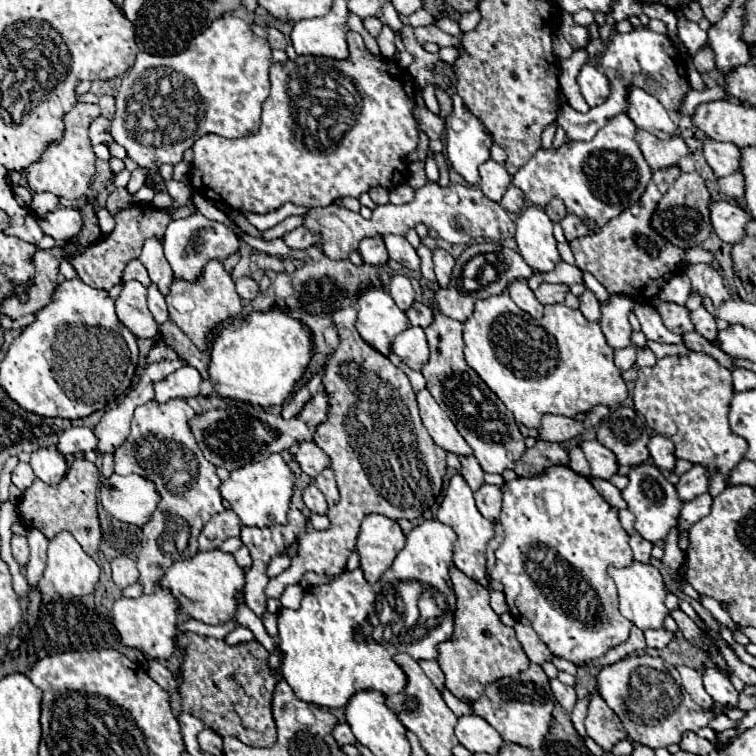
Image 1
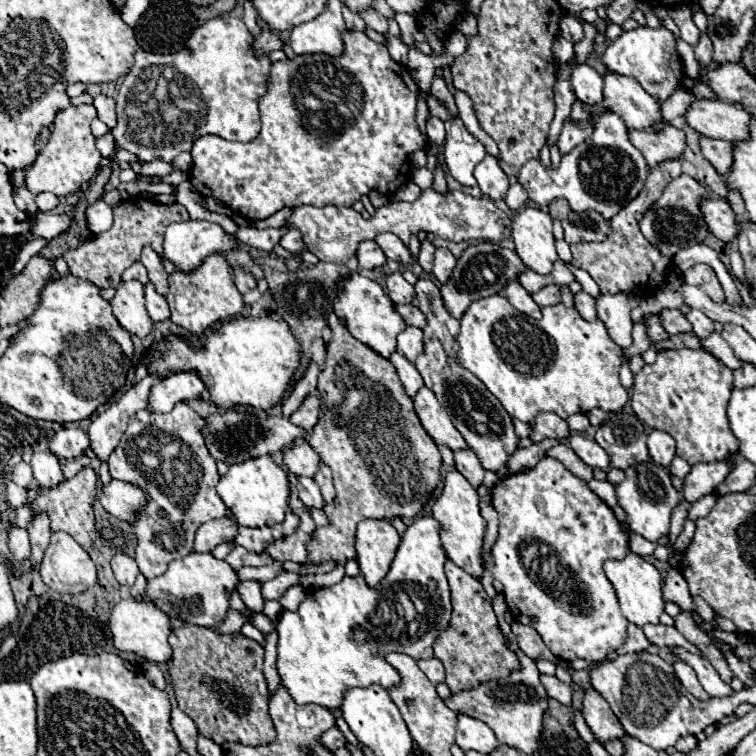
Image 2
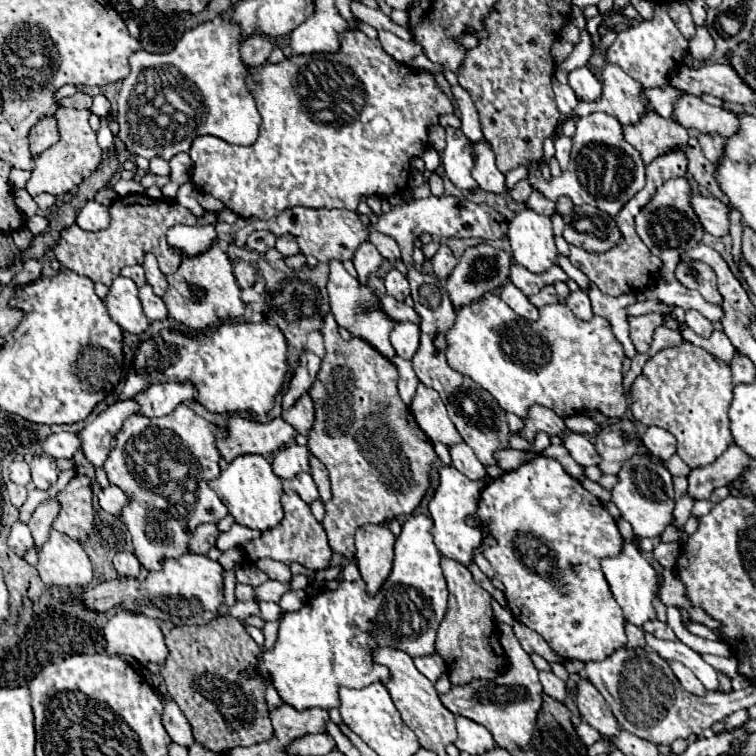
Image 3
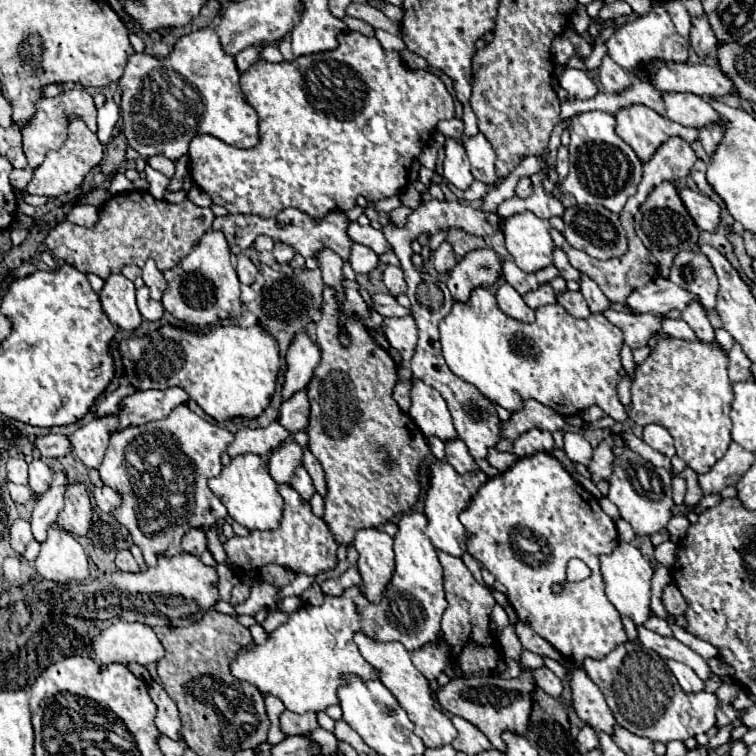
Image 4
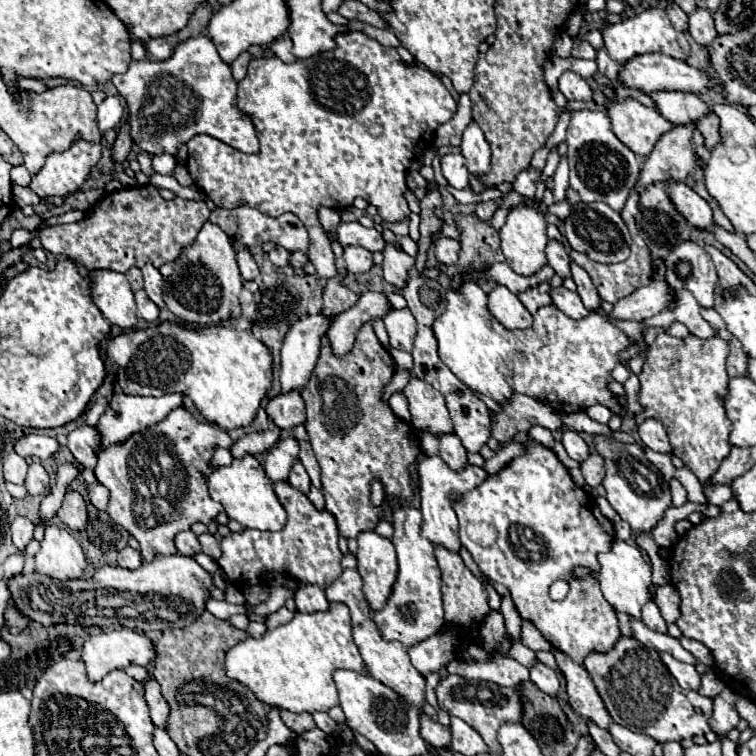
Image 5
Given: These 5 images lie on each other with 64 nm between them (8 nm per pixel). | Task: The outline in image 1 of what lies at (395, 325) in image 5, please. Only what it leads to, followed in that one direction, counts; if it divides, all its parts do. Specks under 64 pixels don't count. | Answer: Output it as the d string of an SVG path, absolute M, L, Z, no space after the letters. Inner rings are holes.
M406 328L404 332L400 332L390 346L390 352L396 354L408 368L420 372L422 366L428 362L430 350L428 350L428 342L426 342L426 334L422 328Z

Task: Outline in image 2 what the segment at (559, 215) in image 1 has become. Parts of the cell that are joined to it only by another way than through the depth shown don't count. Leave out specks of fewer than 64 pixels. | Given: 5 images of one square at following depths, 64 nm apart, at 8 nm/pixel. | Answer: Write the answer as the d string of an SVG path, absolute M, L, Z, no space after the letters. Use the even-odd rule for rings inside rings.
M558 198L558 200L554 200L554 202L548 206L548 214L550 214L554 220L564 220L564 218L570 214L570 206L566 204L566 200Z

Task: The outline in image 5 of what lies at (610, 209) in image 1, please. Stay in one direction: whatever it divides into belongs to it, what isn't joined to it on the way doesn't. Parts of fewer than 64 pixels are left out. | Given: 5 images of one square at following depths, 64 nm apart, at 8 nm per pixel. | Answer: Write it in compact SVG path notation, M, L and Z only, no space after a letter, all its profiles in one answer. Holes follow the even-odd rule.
M596 110L574 112L566 142L570 162L570 188L580 194L582 202L604 202L612 210L620 212L640 176L642 160L614 136L608 114Z

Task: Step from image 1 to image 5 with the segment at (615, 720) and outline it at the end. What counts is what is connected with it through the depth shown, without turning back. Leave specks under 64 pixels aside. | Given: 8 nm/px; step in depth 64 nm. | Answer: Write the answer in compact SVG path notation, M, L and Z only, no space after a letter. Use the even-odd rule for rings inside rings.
M554 650L554 656L558 662L558 668L562 670L562 674L566 678L568 702L574 708L574 712L578 712L582 718L594 722L600 728L608 728L612 718L610 718L592 678L588 676L588 672L560 650Z

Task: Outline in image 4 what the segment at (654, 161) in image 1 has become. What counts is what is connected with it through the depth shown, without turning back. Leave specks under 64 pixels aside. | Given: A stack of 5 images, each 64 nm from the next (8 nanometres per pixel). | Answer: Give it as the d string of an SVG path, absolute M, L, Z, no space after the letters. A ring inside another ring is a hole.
M630 106L622 108L616 114L616 132L618 136L634 148L634 152L640 156L642 162L648 162L652 154L672 136L680 136L686 142L694 142L698 138L696 128L686 128L682 124L676 124L660 114L656 114L652 108L646 106Z

